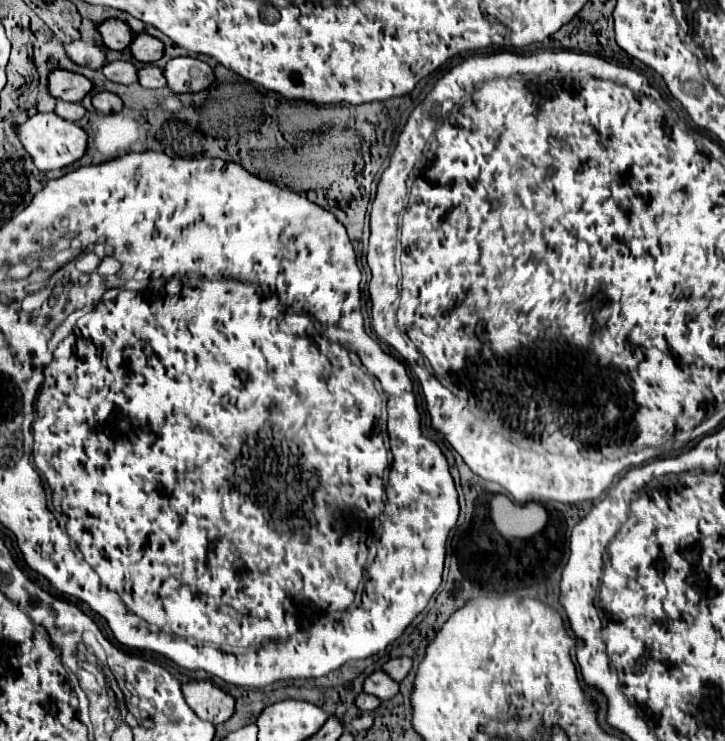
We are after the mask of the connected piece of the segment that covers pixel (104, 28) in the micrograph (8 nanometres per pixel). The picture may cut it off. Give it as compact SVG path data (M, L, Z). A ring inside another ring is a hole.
M106 19L104 23L98 25L98 33L102 35L104 47L114 49L114 51L128 49L128 45L132 41L130 27L126 23L122 23L120 19Z

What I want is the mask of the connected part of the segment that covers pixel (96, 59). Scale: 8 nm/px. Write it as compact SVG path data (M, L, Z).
M72 41L72 43L66 43L64 49L66 49L66 55L74 63L78 63L78 65L86 65L86 67L92 67L92 69L100 69L106 63L104 49L102 47L96 47L94 43Z

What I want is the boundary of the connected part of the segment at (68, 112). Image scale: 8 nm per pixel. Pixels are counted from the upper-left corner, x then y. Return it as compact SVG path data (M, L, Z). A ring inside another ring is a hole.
M58 101L58 103L56 103L54 113L56 113L56 115L60 115L62 119L66 119L66 121L78 121L78 119L82 119L82 115L86 113L86 109L84 109L80 103L66 103L66 101Z

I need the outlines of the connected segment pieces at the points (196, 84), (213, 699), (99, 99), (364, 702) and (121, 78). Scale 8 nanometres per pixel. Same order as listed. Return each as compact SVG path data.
M176 57L168 61L162 71L168 87L174 93L196 93L214 81L210 65L192 57Z
M210 681L184 683L182 693L190 709L200 715L200 719L214 725L224 723L234 713L234 699L222 689L214 687Z
M100 91L92 97L92 105L96 111L100 113L118 113L122 109L122 101L118 95L110 93L110 91Z
M360 693L354 701L354 705L360 709L360 711L372 711L374 707L380 705L380 699L376 699L374 695L368 695L368 693Z
M112 61L106 63L106 67L102 67L102 73L106 79L114 81L114 83L124 83L130 85L136 81L136 67L128 61Z

